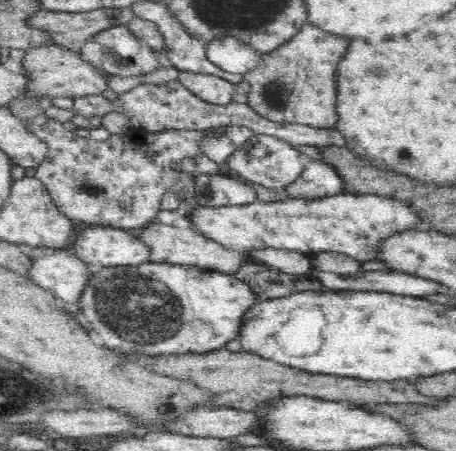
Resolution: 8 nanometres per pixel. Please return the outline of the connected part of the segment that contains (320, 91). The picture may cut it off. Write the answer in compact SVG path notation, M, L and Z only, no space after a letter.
M305 26L286 43L259 55L253 70L244 73L250 83L249 107L259 116L275 123L295 123L317 129L335 129L335 68L347 50L347 42L339 36Z

